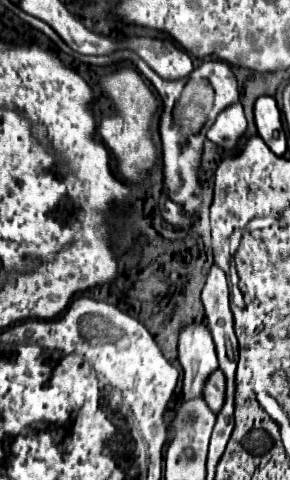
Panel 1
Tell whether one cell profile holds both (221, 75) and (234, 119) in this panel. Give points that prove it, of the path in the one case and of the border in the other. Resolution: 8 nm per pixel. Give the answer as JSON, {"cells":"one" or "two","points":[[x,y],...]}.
{"cells":"two","points":[[218,116],[218,114],[220,114],[220,112],[223,112],[226,108],[228,108],[228,106],[231,106],[232,104],[235,104],[239,101]]}

